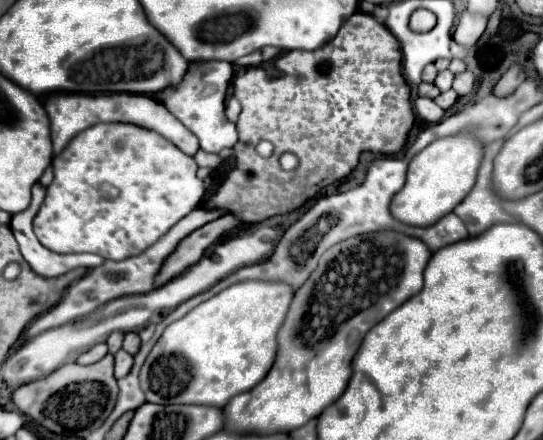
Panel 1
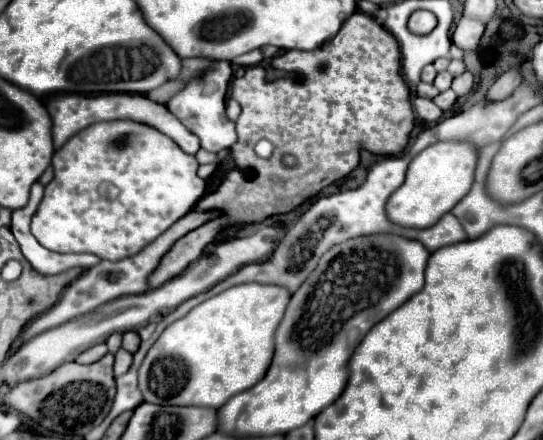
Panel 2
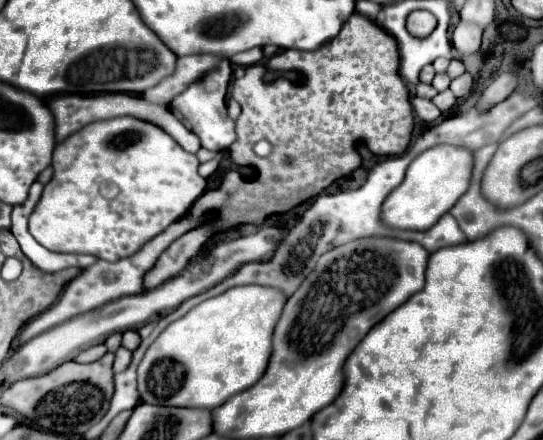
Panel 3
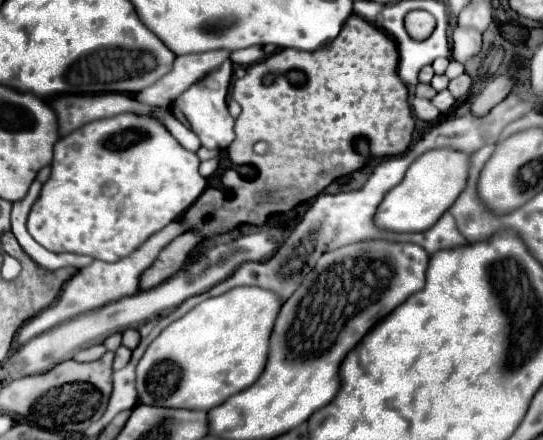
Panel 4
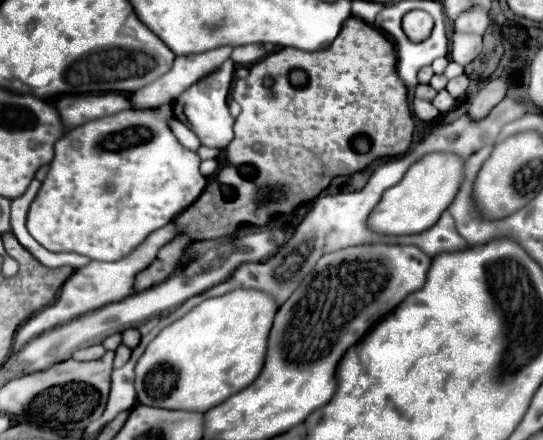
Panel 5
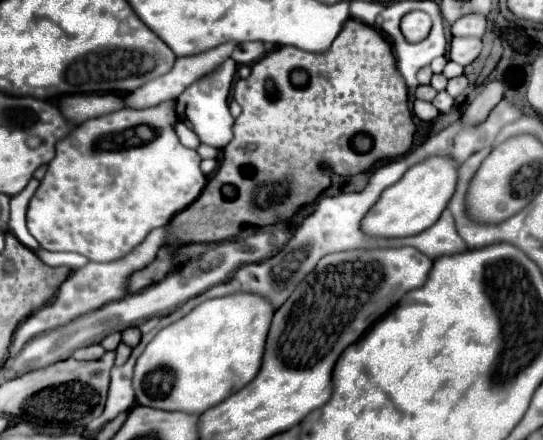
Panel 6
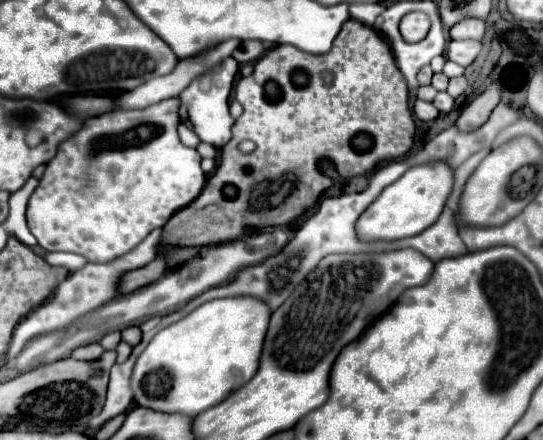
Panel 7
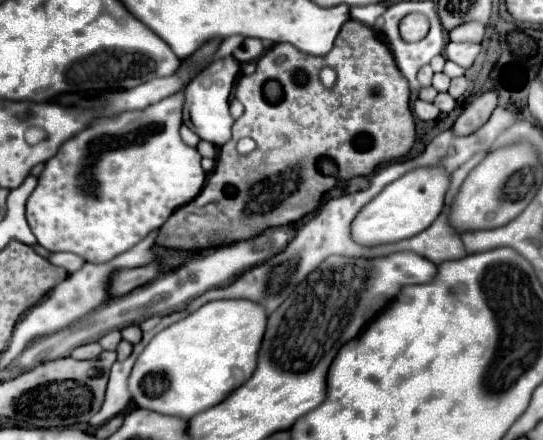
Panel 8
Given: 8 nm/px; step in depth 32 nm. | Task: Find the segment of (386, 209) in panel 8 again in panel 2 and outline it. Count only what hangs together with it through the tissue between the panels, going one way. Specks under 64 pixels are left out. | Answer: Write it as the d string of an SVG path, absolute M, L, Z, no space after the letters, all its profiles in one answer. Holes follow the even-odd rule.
M440 140L422 150L408 166L406 182L388 200L388 218L408 228L428 228L448 214L470 190L478 148L468 140Z

